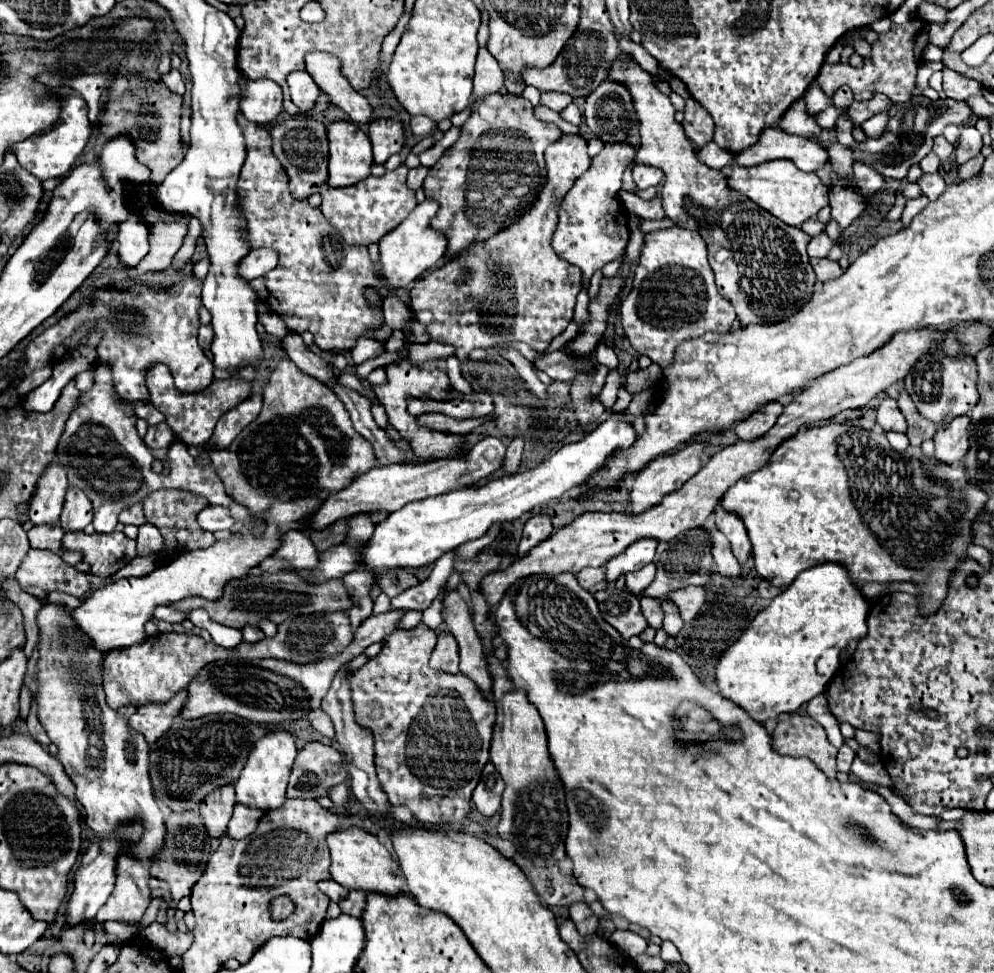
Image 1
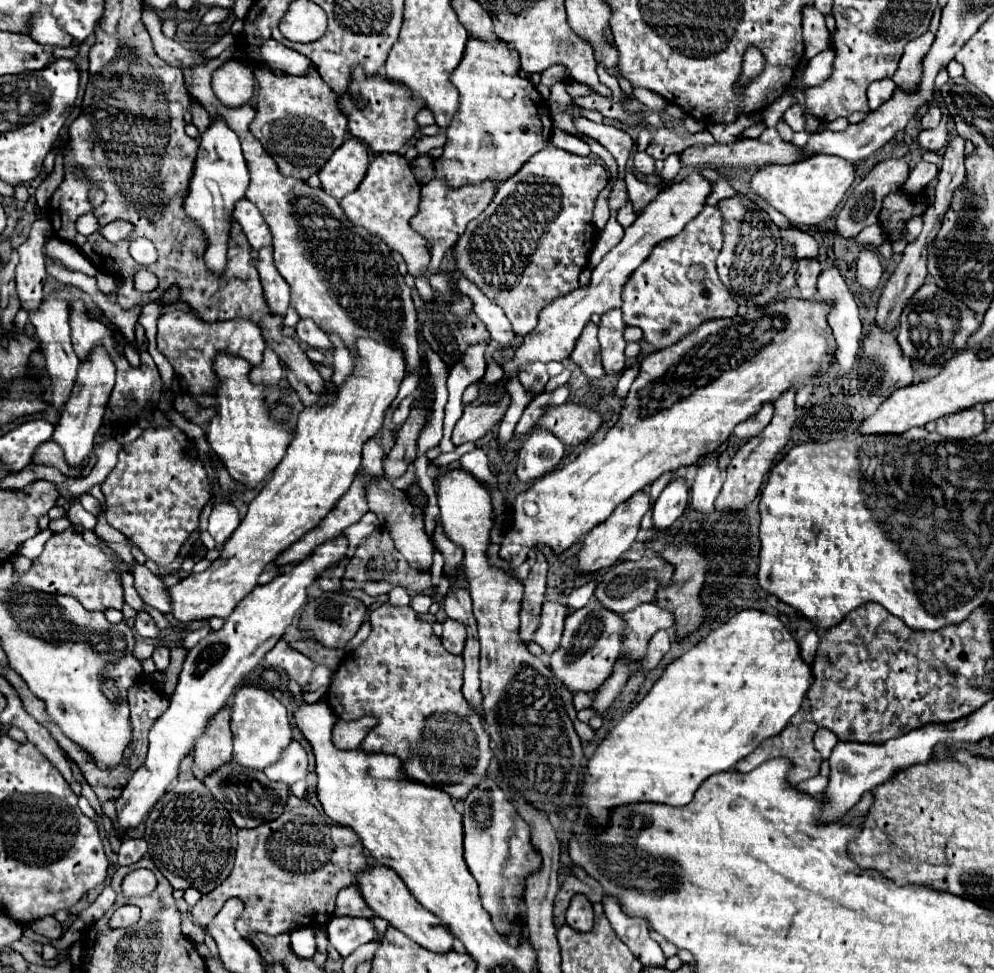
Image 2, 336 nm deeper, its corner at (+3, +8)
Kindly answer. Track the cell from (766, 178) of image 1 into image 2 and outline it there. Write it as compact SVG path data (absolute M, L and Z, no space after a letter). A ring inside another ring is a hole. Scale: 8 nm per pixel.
M820 155L790 165L766 165L754 175L750 185L766 203L780 211L790 223L818 225L834 213L844 193L852 185L854 177L856 167L850 161L832 155Z

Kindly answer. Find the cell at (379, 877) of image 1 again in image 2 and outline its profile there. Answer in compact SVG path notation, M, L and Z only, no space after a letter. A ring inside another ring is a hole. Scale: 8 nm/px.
M374 867L358 877L360 891L366 899L366 903L374 909L374 913L382 919L386 919L392 927L402 931L406 937L416 941L420 947L430 949L434 953L448 953L454 949L454 935L448 931L448 925L444 925L436 915L432 915L428 909L424 909L408 891L404 881L388 867Z

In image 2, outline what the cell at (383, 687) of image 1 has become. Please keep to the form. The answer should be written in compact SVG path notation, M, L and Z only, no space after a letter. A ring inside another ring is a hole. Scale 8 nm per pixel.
M382 605L372 611L370 625L372 633L368 639L356 647L334 671L328 689L328 705L340 719L360 719L364 715L374 715L380 723L364 739L364 751L398 755L404 761L408 775L420 779L420 783L444 789L454 799L464 799L484 779L492 759L492 749L490 737L484 729L484 723L480 721L480 713L476 713L462 695L462 657L448 653L434 635L432 625L420 621L412 607Z

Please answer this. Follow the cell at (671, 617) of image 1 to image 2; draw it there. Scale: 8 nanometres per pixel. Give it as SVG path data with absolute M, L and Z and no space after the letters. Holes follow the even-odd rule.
M660 631L652 637L652 641L648 643L648 653L644 659L644 669L652 671L658 667L658 663L662 661L662 657L668 653L670 649L670 635L666 631Z

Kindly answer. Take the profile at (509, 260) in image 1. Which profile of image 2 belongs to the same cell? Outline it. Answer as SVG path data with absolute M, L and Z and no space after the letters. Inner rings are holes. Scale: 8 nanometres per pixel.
M548 145L540 153L532 155L516 175L498 187L492 203L466 227L464 235L458 239L454 247L458 271L474 281L484 295L494 299L504 309L516 335L524 337L532 333L544 305L580 287L580 271L588 265L590 251L598 241L598 231L592 223L594 203L606 185L608 173L594 159L576 157Z

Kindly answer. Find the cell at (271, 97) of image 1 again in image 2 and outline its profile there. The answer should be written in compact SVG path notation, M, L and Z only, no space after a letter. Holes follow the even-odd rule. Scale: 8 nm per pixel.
M226 61L214 71L212 89L224 105L244 105L254 95L254 73L242 61Z

